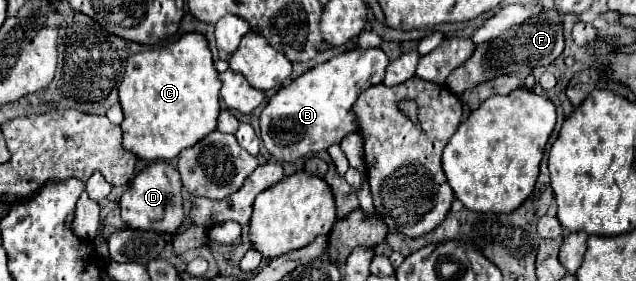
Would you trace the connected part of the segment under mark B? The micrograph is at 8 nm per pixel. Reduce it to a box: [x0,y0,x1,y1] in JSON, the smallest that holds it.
[260,49,388,161]

